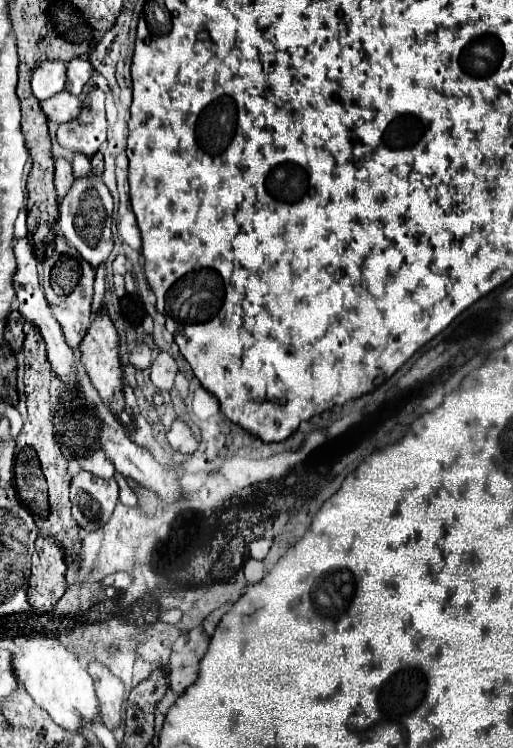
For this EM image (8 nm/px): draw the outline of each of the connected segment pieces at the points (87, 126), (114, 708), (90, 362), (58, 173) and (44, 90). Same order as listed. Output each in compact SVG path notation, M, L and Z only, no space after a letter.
M97 87L83 97L83 111L77 119L59 125L57 143L73 153L83 153L91 159L107 139L105 93Z
M91 661L87 665L89 675L95 681L95 691L99 697L99 707L103 715L103 723L111 729L119 727L121 723L121 707L123 707L123 683L115 677L109 667L99 661Z
M103 309L103 313L99 313L93 319L93 323L91 323L91 327L89 327L89 331L87 331L87 335L85 335L79 349L81 349L81 363L83 363L85 371L89 373L93 387L99 391L101 401L109 407L109 411L115 417L119 417L123 413L123 409L125 409L123 365L121 365L121 359L119 359L119 335L117 335L117 329L113 327L111 319L107 317L105 309Z
M57 159L55 161L55 187L57 187L57 197L63 199L67 191L71 189L75 177L71 171L71 163L67 159Z
M43 61L31 77L31 89L33 95L39 101L45 101L53 95L57 95L59 91L65 89L65 71L67 71L67 63L65 61Z

